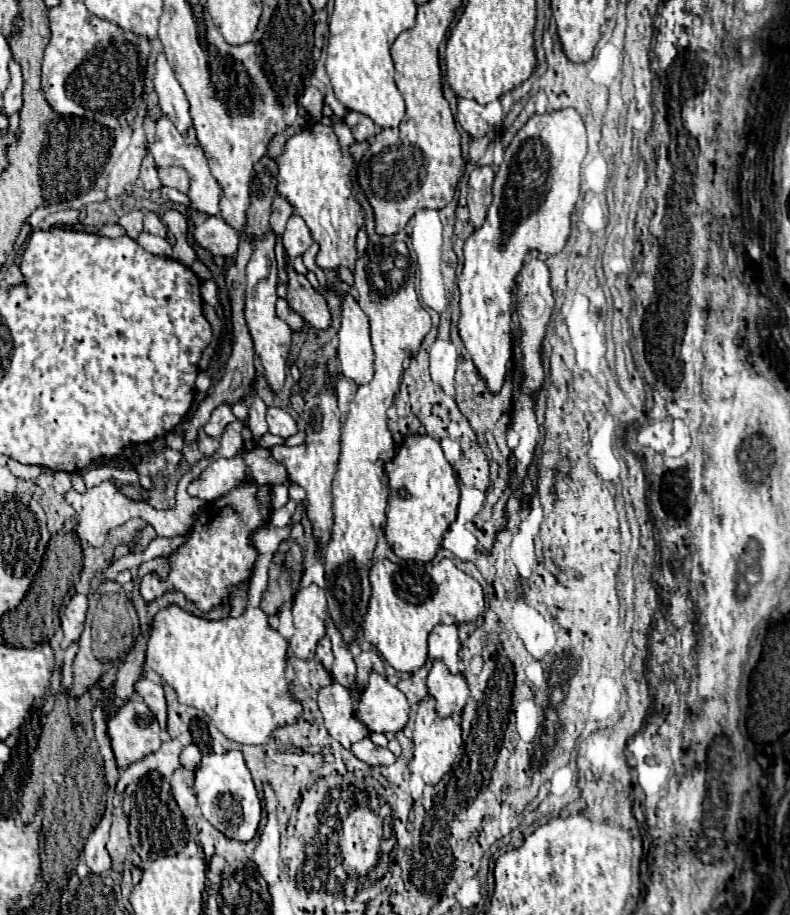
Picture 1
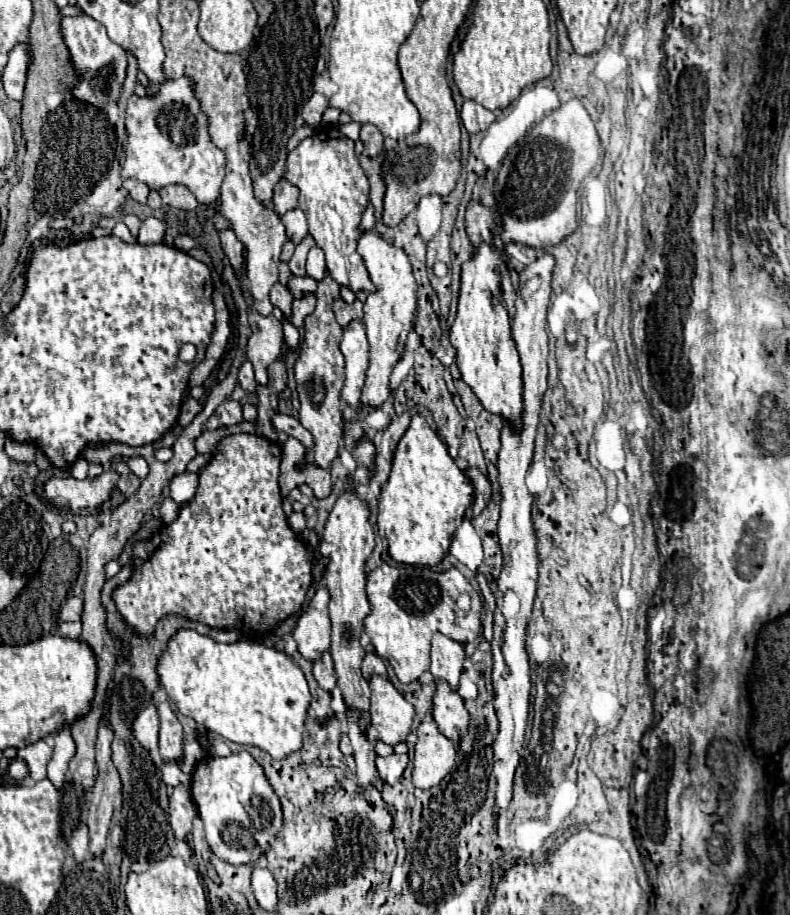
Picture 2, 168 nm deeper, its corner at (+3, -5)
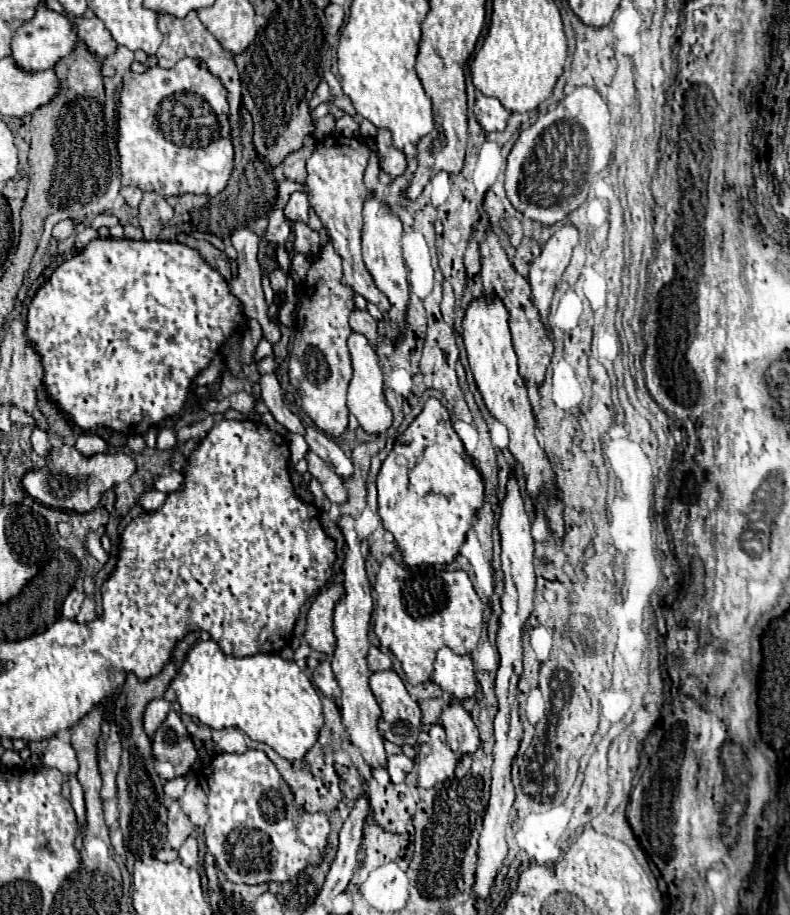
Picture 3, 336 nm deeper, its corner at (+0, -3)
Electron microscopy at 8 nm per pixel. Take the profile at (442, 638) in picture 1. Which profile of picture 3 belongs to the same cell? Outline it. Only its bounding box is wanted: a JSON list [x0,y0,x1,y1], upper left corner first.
[433,648,477,700]

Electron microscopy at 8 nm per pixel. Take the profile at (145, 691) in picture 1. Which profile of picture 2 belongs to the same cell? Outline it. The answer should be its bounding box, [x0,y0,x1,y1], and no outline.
[154,702,182,760]

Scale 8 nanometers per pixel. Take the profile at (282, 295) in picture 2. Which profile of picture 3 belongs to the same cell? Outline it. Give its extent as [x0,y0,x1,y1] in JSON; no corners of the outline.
[269,268,285,294]

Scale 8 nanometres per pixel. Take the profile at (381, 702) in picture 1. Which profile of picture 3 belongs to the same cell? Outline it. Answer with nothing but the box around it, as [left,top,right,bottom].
[369,670,421,746]

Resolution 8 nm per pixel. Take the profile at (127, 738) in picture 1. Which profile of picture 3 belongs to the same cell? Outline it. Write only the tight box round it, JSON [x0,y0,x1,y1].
[143,698,171,738]

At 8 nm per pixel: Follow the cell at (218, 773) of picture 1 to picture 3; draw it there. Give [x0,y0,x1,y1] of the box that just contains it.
[199,752,329,882]

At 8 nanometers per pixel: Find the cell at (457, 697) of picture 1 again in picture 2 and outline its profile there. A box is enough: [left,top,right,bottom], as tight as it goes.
[432,680,468,740]

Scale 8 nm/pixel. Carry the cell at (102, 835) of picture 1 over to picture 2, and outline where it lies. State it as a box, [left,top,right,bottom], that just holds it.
[88,726,120,856]

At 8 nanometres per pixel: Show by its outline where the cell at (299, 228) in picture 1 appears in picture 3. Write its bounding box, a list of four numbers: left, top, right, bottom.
[285,192,309,222]

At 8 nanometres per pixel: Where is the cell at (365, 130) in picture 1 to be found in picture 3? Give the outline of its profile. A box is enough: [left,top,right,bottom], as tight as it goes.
[375,130,407,178]

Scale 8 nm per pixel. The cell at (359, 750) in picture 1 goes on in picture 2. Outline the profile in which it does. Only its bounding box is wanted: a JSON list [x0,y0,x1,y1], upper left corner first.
[376,754,408,784]

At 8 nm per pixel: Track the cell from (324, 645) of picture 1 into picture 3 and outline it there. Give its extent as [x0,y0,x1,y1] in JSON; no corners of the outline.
[313,662,341,698]

